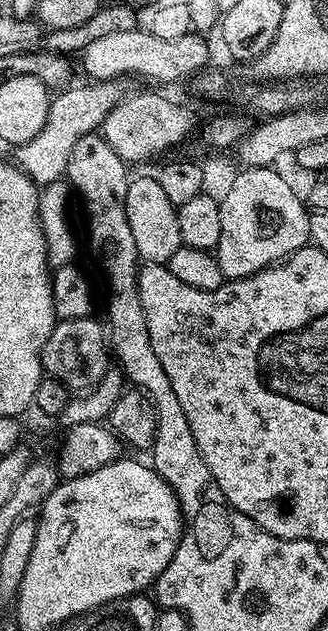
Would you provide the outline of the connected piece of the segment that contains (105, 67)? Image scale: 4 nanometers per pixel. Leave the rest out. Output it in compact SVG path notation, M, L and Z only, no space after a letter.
M137 27L132 31L113 32L102 39L89 43L80 53L82 69L87 78L94 81L113 81L115 79L131 79L130 77L143 77L146 81L155 81L158 85L170 85L181 77L193 78L196 74L207 68L206 60L210 57L210 45L203 34L193 31L180 35L180 39L160 39L157 35L145 28Z

